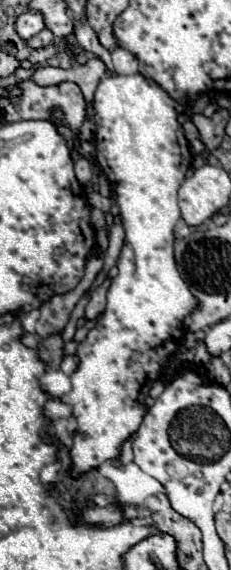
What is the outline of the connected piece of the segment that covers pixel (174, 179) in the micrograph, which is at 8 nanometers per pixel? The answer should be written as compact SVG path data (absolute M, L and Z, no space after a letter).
M107 75L101 79L95 91L95 145L97 161L109 177L111 187L117 193L119 213L123 217L125 241L117 263L118 273L111 281L107 293L107 307L99 323L89 331L85 341L79 343L79 367L71 375L73 391L61 401L73 407L79 429L73 437L71 459L73 475L87 473L93 467L99 467L105 459L119 455L119 445L139 429L145 415L145 405L139 403L139 389L147 379L147 369L151 367L155 375L161 365L177 351L177 341L181 339L183 319L197 307L195 297L191 295L187 283L181 279L175 259L173 259L173 227L179 221L179 203L177 189L185 179L193 155L189 143L183 135L183 123L187 121L185 107L173 101L153 79L137 75L121 77Z

